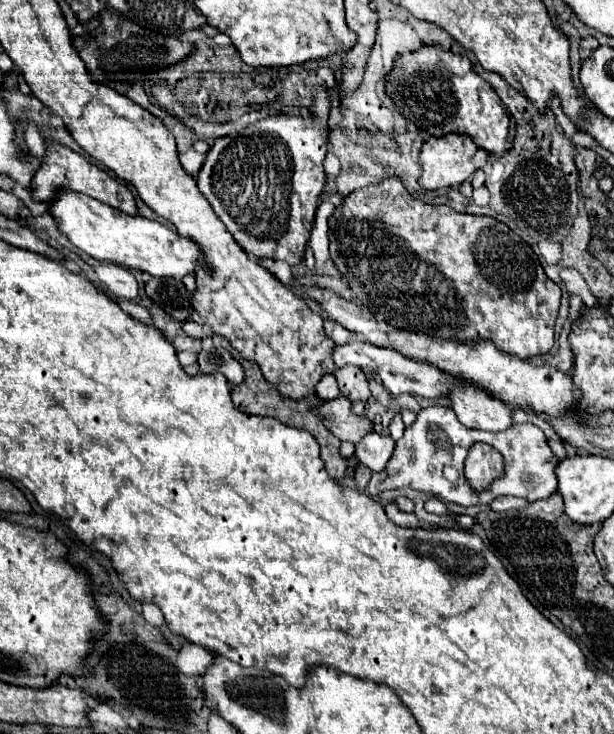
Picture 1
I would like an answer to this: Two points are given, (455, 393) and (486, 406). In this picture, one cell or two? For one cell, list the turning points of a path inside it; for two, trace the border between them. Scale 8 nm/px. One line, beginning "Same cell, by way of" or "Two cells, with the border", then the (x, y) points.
Same cell, by way of (471, 400)

